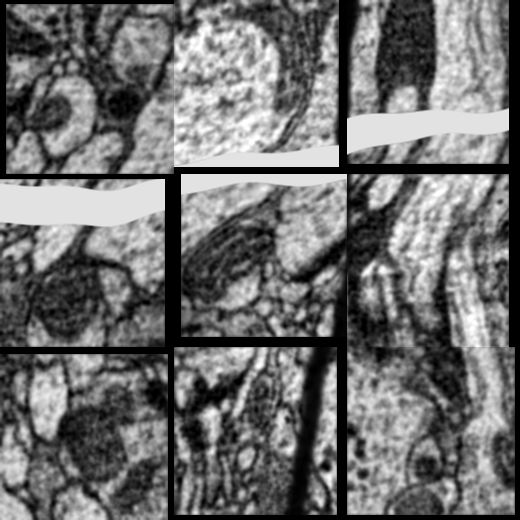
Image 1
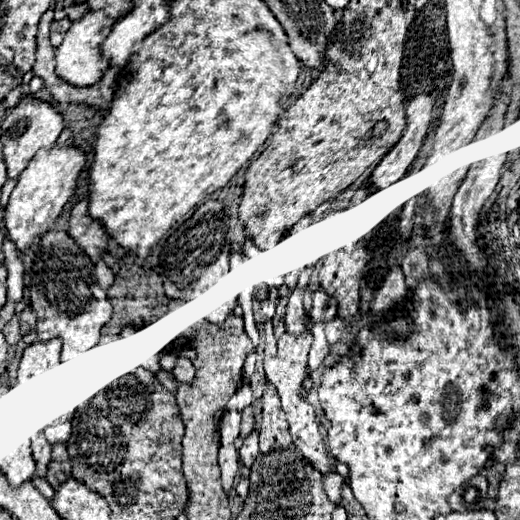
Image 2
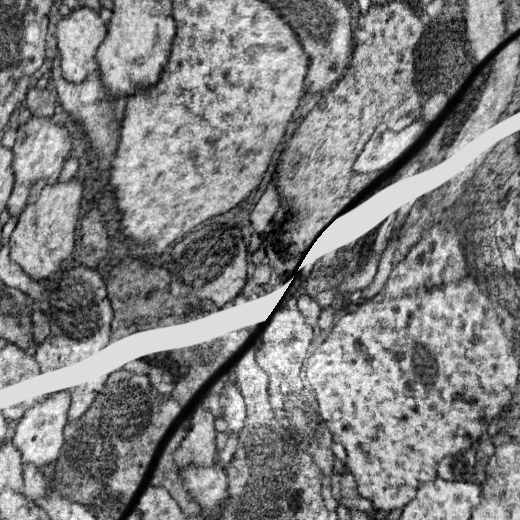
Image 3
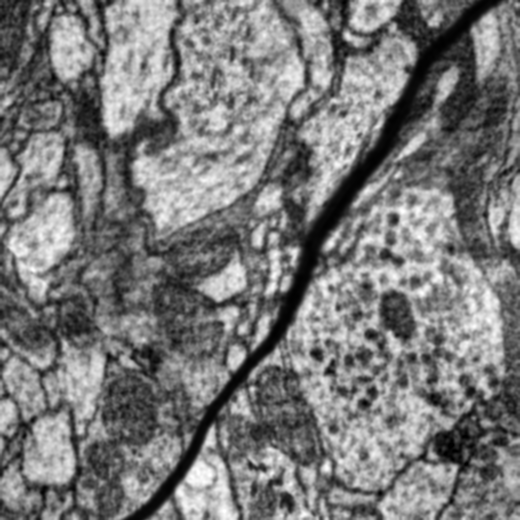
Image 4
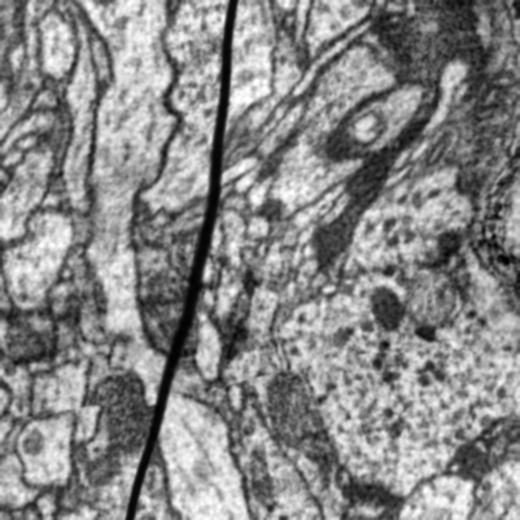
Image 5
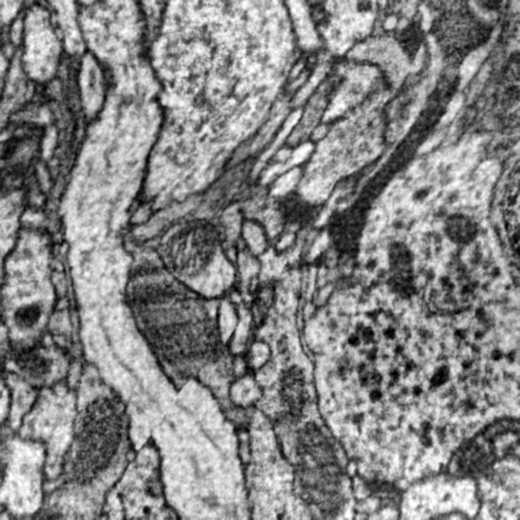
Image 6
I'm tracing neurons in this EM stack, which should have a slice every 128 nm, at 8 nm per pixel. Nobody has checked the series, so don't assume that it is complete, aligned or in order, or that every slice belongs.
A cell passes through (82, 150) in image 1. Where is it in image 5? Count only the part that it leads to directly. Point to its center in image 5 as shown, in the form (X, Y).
(31, 268)

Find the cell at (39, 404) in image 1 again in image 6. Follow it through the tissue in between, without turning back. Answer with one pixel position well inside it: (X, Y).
(22, 493)

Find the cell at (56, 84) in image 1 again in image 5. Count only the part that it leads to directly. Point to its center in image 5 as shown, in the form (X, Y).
(30, 180)

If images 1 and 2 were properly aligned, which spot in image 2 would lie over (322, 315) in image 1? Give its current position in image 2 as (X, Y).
(293, 326)

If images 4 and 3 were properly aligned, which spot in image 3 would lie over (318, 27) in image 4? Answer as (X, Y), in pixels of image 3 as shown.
(336, 18)

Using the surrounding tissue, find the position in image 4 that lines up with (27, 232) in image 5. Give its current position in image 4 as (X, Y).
(26, 227)

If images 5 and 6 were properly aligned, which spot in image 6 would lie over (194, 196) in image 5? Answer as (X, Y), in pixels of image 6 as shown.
(184, 202)

